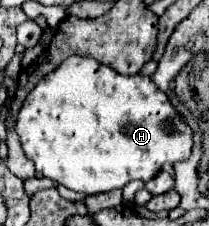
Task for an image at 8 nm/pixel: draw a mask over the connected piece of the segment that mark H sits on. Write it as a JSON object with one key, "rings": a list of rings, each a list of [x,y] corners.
{"rings":[[[70,56],[54,72],[42,78],[24,100],[16,132],[24,154],[34,162],[36,172],[86,196],[120,190],[132,180],[148,182],[164,170],[166,164],[188,160],[192,154],[192,128],[182,120],[168,96],[142,74],[124,76],[92,58]]]}

